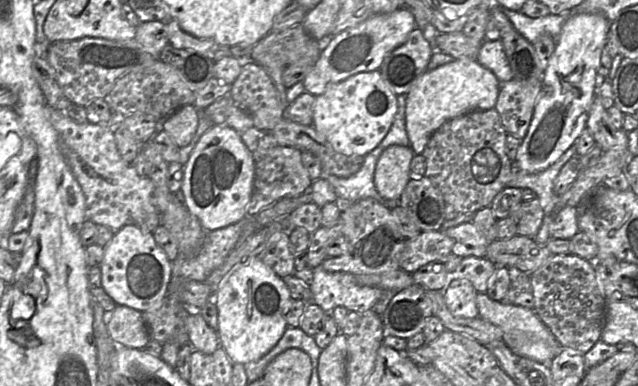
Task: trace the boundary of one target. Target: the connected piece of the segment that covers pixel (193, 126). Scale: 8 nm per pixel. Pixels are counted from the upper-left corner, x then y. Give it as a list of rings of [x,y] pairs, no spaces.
[[[193,104],[185,105],[166,117],[159,130],[166,131],[180,147],[187,146],[193,139],[199,122],[199,111]]]

